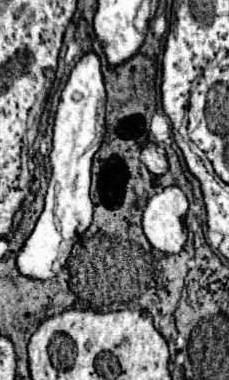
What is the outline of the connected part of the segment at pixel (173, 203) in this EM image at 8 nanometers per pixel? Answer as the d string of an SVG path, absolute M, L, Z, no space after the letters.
M173 185L153 195L143 211L143 231L149 243L163 253L179 253L187 241L187 197Z

